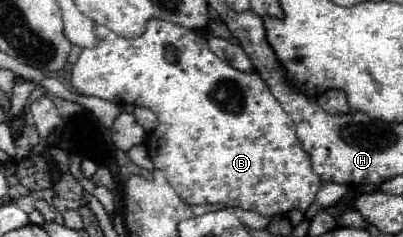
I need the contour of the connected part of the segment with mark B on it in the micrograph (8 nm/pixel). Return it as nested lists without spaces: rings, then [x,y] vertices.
[[[151,18],[147,22],[145,32],[141,36],[137,36],[137,38],[117,36],[115,32],[111,32],[105,26],[95,26],[95,36],[97,36],[97,46],[95,48],[81,50],[79,60],[73,66],[73,86],[75,86],[75,90],[79,94],[83,94],[83,96],[95,96],[95,98],[103,98],[103,100],[109,100],[109,102],[115,102],[115,104],[129,102],[129,104],[135,104],[135,106],[145,106],[145,108],[149,108],[149,110],[155,112],[155,116],[159,120],[159,126],[149,134],[149,138],[147,138],[145,144],[147,144],[147,150],[149,150],[149,156],[151,156],[155,168],[159,168],[159,170],[165,172],[167,182],[173,186],[173,190],[179,194],[181,200],[185,200],[191,206],[193,204],[225,204],[225,206],[231,206],[231,208],[253,210],[253,212],[257,212],[261,216],[269,216],[269,218],[279,216],[279,214],[285,214],[285,212],[295,210],[295,208],[301,210],[301,212],[305,212],[313,204],[315,194],[317,194],[317,190],[319,190],[319,186],[323,182],[311,170],[309,154],[301,148],[299,138],[295,136],[295,122],[281,108],[281,104],[277,102],[277,98],[269,92],[267,84],[259,78],[259,74],[255,70],[253,72],[235,70],[233,66],[229,66],[229,62],[225,62],[219,56],[211,54],[211,50],[207,46],[207,34],[203,30],[189,30],[189,28],[183,28],[183,26],[173,24],[173,22],[167,22],[167,20],[155,20],[155,18]]]

